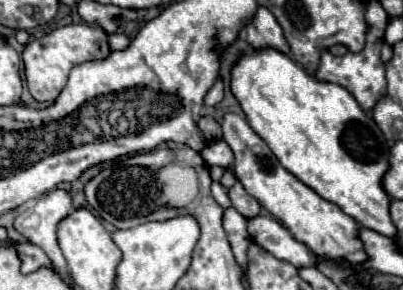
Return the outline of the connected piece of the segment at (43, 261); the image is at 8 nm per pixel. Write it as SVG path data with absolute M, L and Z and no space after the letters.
M16 244L16 248L18 248L20 258L22 258L22 272L24 274L34 272L40 266L50 266L52 268L52 262L46 258L42 248L38 248L34 244Z

